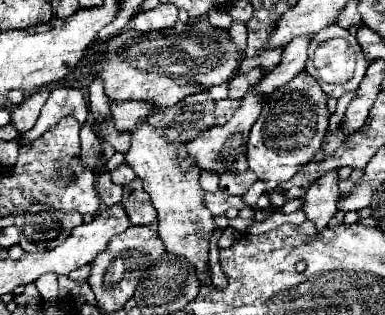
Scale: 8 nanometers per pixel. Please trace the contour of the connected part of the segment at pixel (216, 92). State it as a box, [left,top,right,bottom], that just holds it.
[207,70,238,100]

